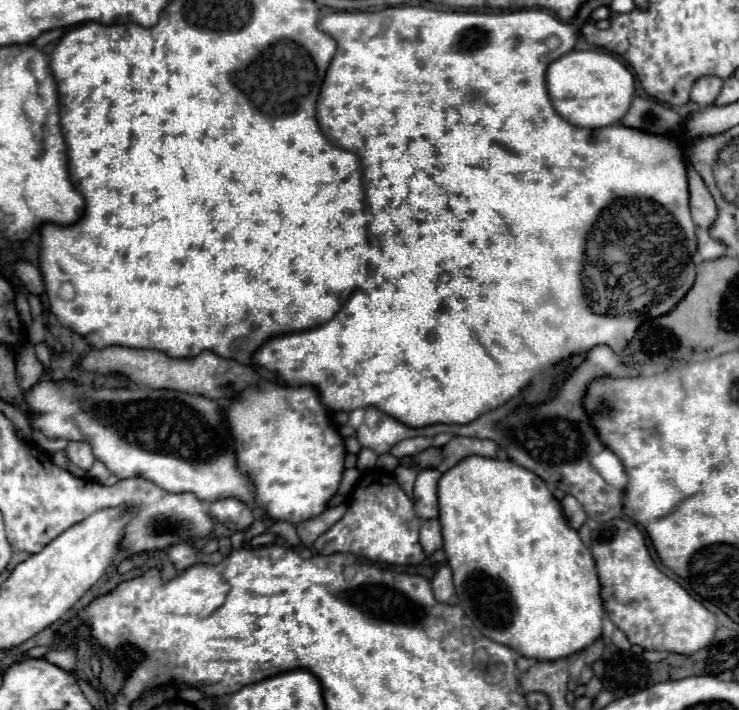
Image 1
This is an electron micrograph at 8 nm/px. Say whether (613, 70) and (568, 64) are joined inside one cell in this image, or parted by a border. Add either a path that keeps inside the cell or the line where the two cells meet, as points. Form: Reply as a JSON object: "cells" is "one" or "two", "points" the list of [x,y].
{"cells":"one","points":[[575,57]]}

